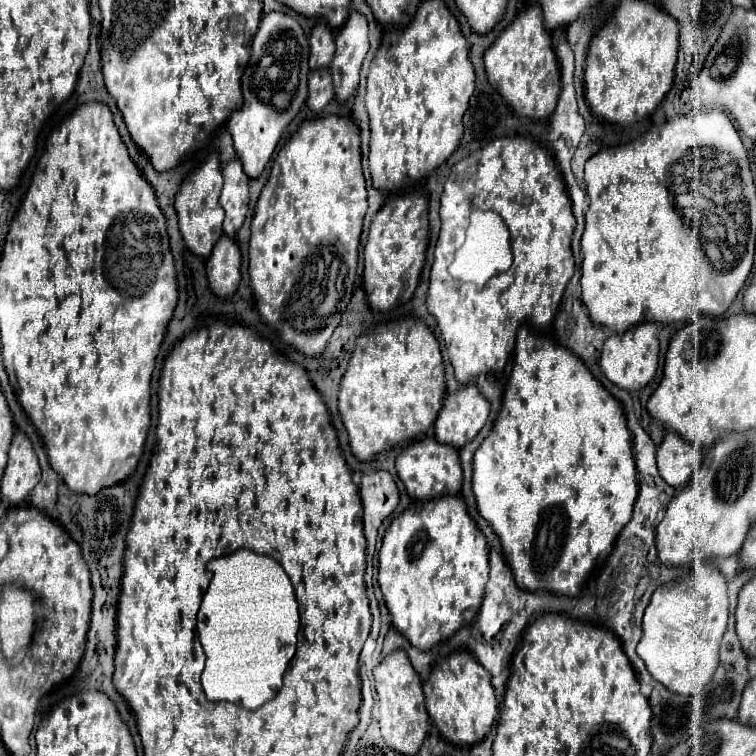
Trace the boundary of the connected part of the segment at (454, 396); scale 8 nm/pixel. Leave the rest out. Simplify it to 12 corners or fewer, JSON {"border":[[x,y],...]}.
{"border":[[474,383],[446,395],[434,423],[460,449],[478,435],[490,405]]}

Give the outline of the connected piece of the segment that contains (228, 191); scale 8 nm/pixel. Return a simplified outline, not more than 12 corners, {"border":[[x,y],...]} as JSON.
{"border":[[238,159],[222,169],[222,229],[234,237],[248,211],[250,185]]}

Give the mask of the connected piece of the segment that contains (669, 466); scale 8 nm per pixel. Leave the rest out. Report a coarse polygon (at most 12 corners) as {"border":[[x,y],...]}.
{"border":[[670,431],[656,449],[662,479],[682,487],[702,453]]}

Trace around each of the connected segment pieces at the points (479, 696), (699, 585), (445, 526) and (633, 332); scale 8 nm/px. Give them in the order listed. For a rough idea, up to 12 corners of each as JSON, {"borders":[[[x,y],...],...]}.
{"borders":[[[468,651],[424,683],[450,743],[482,741],[498,713],[492,675]],[[712,561],[660,585],[638,655],[698,695],[718,667],[726,579]],[[462,497],[388,525],[378,585],[422,651],[480,609],[486,537]],[[640,323],[603,345],[602,373],[638,391],[658,369],[658,325]]]}

